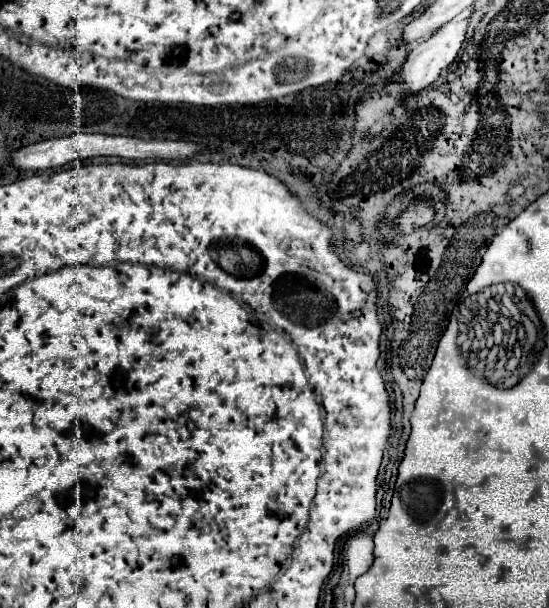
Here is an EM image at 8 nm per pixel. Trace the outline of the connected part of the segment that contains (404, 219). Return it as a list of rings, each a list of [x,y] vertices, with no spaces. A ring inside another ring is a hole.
[[[420,201],[418,205],[410,207],[406,213],[400,215],[400,219],[396,221],[396,233],[412,233],[414,229],[430,223],[432,219],[434,219],[434,211],[430,203]]]

